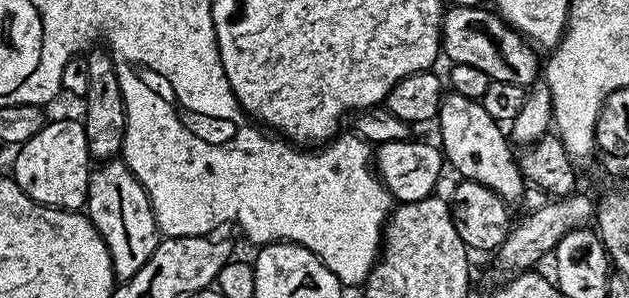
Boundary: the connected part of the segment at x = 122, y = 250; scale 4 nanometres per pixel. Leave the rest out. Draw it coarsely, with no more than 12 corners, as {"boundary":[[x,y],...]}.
{"boundary":[[123,160],[89,173],[86,213],[117,279],[158,241],[148,194]]}

